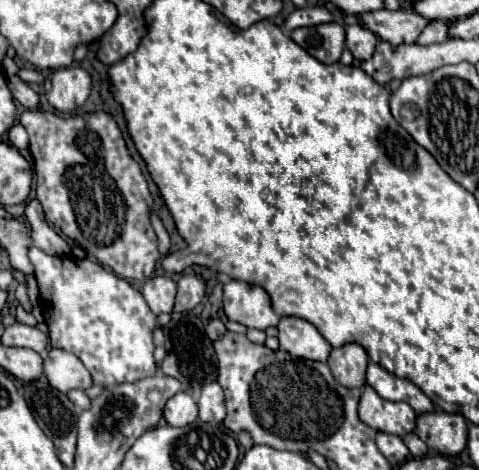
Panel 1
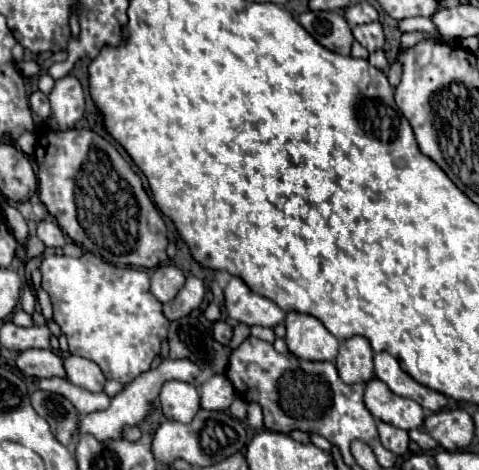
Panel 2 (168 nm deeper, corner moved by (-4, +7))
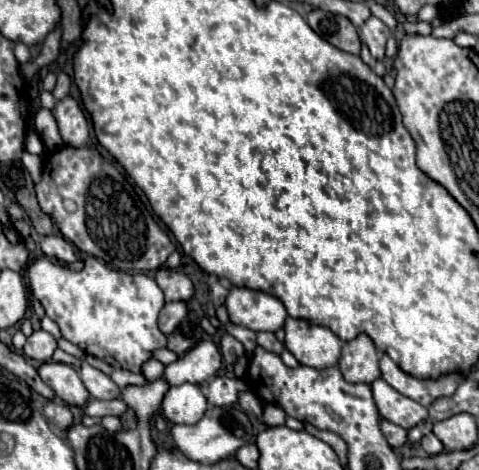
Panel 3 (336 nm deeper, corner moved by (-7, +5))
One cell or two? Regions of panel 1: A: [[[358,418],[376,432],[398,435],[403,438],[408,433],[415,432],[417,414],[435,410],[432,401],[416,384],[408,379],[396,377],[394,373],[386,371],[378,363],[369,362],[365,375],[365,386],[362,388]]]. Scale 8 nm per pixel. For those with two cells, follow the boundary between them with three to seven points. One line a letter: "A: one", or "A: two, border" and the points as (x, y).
A: two, border (365, 384), (367, 383), (371, 386), (383, 398), (403, 400), (416, 414)

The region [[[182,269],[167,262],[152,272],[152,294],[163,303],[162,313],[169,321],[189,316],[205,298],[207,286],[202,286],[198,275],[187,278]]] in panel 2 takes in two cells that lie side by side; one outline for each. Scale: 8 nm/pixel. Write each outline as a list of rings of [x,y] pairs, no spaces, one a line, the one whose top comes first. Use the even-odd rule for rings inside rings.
[[[167,262],[152,272],[151,291],[160,303],[167,304],[184,287],[187,276],[182,269],[182,266]]]
[[[198,275],[188,277],[178,295],[167,304],[163,304],[162,313],[169,321],[184,318],[197,308],[199,309],[205,298],[207,286],[202,286],[202,282],[197,277]]]

